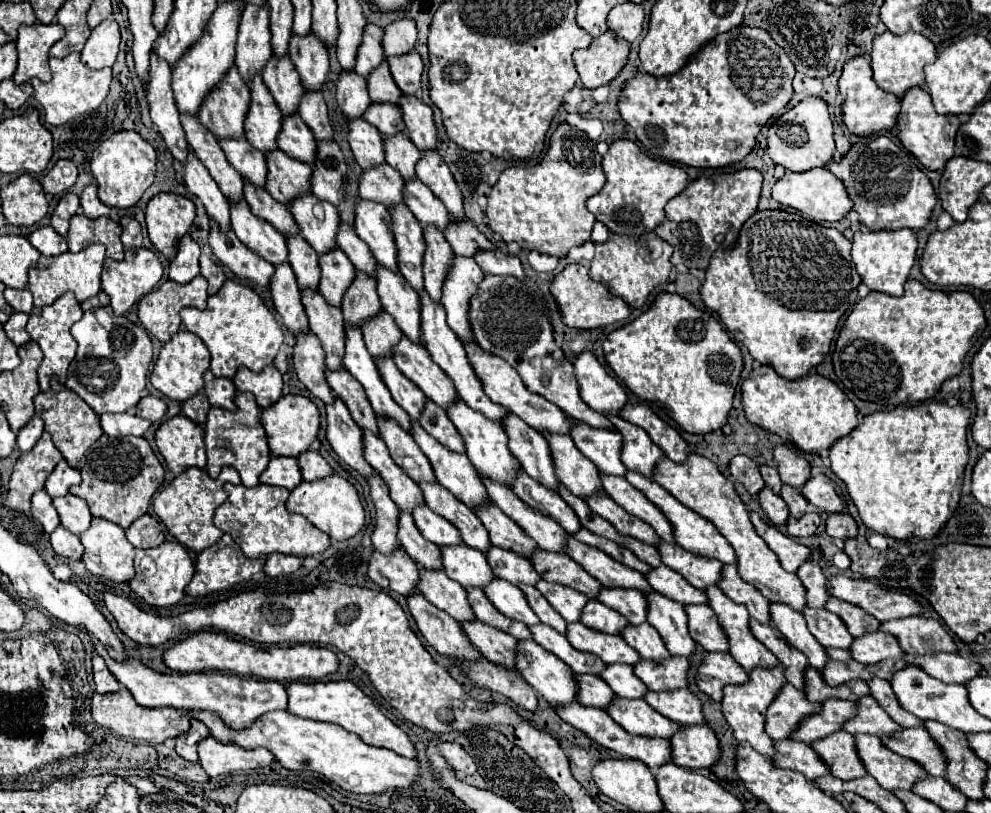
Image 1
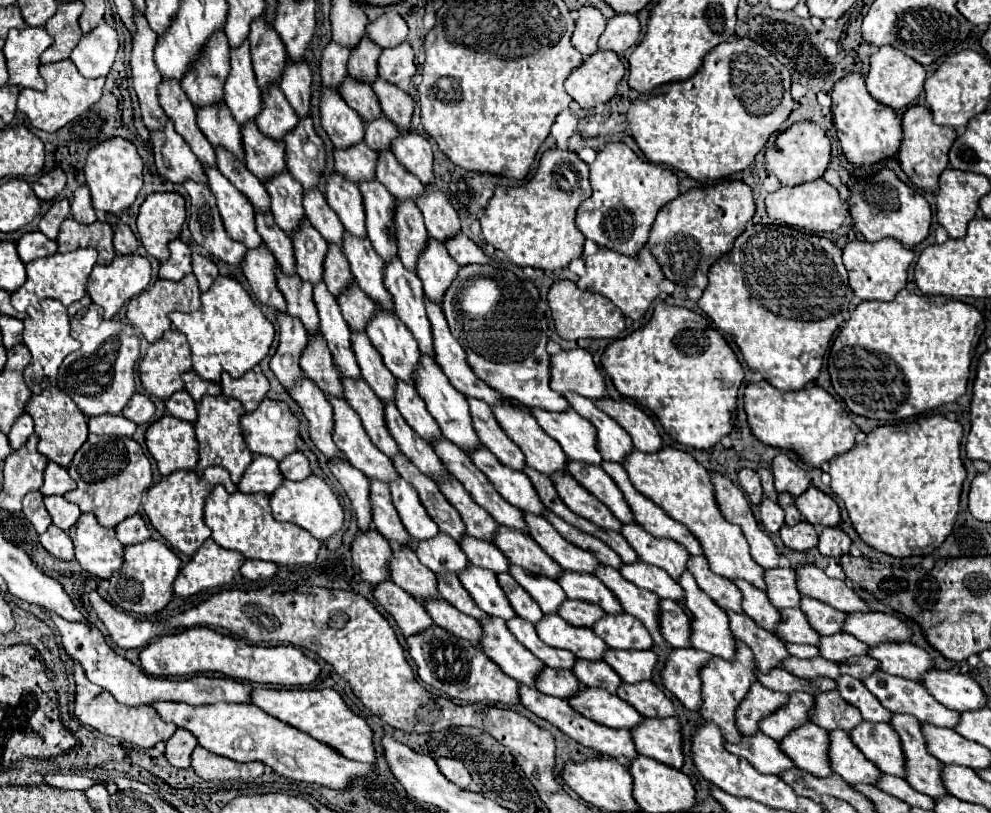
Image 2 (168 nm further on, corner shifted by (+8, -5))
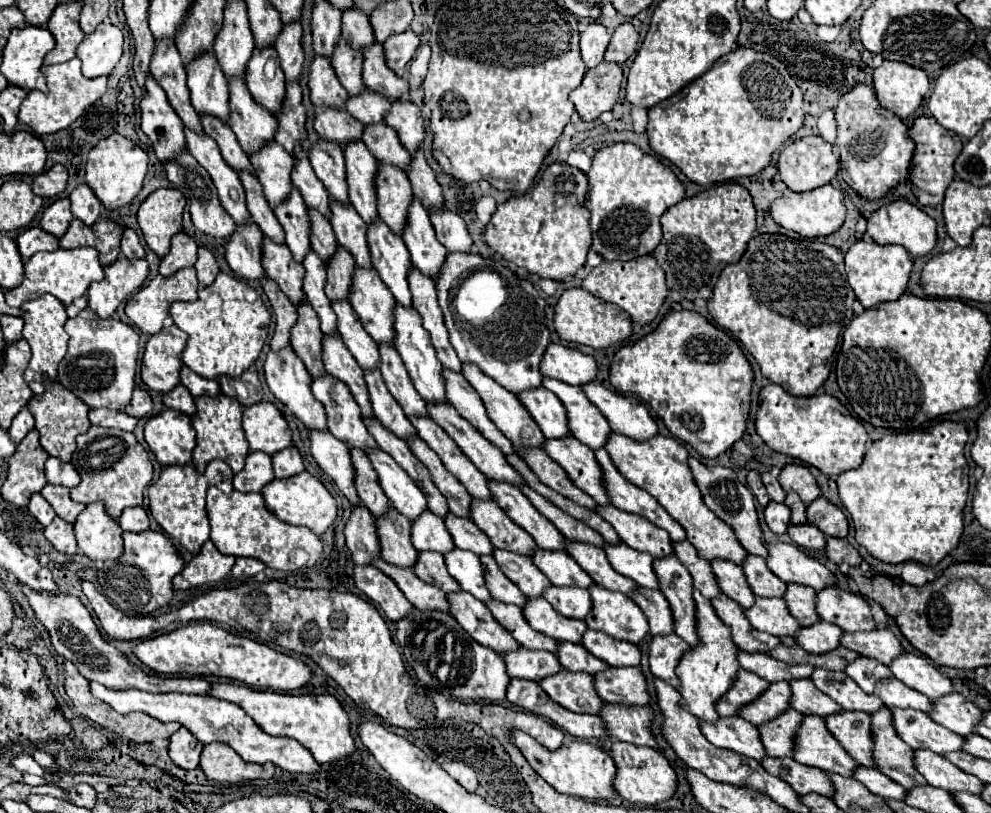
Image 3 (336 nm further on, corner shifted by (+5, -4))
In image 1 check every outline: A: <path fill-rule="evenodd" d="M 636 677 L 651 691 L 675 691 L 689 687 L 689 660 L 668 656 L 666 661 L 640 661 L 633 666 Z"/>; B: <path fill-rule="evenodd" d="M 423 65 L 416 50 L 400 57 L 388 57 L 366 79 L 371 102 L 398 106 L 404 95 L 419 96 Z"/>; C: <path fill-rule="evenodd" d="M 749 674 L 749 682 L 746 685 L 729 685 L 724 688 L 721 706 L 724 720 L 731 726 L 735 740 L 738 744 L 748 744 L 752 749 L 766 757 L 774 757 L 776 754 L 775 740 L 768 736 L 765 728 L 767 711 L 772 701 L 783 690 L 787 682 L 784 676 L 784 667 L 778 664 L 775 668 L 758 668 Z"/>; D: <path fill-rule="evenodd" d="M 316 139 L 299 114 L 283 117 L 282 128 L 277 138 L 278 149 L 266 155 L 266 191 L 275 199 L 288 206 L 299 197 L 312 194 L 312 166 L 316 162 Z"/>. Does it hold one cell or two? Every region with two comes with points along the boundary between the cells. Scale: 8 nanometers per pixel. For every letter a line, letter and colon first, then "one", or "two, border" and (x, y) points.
A: one
B: two, border (387, 61), (390, 75), (396, 86), (404, 94)
C: one
D: two, border (278, 149), (288, 156), (311, 166)

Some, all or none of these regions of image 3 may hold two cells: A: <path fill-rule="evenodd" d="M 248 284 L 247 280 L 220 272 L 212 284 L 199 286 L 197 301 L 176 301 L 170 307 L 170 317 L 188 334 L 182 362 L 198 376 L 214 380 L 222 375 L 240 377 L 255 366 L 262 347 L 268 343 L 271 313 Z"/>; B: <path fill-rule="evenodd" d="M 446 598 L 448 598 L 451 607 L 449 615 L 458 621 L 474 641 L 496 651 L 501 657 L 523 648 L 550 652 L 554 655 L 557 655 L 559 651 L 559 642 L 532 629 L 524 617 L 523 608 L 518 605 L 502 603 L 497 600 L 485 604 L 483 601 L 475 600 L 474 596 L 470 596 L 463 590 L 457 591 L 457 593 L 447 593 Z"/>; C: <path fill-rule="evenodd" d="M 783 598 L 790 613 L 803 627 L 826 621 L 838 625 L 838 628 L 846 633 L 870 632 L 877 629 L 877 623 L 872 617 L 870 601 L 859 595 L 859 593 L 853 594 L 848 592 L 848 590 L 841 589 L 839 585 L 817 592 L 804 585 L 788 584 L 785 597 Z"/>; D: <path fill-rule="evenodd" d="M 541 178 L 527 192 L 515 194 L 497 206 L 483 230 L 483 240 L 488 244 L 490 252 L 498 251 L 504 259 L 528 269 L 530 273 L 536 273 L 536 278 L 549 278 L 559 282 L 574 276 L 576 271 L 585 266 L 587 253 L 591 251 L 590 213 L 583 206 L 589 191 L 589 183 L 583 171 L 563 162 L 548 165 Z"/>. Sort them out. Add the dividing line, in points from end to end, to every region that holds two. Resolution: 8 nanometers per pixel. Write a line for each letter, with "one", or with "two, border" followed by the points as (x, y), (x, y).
A: one
B: two, border (486, 604), (485, 607), (493, 618), (522, 648)
C: two, border (816, 591), (815, 609), (823, 620)
D: one

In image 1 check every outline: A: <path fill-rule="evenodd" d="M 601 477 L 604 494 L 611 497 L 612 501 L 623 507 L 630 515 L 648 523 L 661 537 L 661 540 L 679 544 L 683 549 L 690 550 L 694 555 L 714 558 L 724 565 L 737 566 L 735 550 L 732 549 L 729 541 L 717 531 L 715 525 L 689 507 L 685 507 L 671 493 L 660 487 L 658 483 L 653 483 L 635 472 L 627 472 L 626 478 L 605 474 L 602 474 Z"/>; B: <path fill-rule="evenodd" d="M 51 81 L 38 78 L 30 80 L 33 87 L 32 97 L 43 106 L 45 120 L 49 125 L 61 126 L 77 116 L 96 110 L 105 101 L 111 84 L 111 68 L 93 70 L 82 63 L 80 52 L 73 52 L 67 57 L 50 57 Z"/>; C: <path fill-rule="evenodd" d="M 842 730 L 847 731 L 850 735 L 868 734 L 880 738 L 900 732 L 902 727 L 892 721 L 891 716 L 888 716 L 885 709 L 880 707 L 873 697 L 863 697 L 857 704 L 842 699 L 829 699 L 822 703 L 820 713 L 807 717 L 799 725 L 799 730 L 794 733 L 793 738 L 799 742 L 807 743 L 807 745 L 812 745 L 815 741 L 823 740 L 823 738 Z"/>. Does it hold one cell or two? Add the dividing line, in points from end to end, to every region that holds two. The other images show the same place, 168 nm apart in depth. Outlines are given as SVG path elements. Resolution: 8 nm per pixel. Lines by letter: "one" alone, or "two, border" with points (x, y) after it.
A: two, border (626, 478), (670, 522), (671, 531), (676, 543)
B: one
C: two, border (857, 704), (857, 712), (842, 727), (843, 729)

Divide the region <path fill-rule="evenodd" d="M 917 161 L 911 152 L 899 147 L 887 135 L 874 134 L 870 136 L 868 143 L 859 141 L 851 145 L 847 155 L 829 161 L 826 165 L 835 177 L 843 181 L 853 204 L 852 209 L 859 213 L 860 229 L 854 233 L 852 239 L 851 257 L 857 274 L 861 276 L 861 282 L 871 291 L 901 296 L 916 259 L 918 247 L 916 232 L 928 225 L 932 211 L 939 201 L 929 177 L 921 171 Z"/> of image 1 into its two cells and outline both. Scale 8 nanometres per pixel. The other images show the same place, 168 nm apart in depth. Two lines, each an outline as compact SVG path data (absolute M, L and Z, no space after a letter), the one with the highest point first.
M874 134L869 142L851 145L847 155L829 161L829 171L843 181L845 190L859 213L860 227L871 231L894 231L909 228L923 230L930 221L938 196L925 172L917 165L918 159L904 147L899 147L887 135Z
M860 227L852 239L851 257L861 282L871 291L901 296L917 253L917 231L909 228L894 231L871 231Z

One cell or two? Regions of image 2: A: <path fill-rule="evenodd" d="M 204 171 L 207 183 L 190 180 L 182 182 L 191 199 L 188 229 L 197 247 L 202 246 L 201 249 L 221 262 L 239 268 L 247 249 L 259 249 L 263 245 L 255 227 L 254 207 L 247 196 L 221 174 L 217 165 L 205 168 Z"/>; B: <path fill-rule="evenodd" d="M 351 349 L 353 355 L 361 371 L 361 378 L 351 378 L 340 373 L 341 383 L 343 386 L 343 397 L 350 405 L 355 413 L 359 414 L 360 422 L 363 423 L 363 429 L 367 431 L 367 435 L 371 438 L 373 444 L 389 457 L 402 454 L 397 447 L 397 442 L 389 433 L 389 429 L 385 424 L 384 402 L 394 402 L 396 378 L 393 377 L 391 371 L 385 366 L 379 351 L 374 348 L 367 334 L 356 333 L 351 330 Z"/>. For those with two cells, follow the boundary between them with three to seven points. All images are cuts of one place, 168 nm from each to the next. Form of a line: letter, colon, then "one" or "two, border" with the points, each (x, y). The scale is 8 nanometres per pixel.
A: two, border (207, 182), (208, 188), (215, 198), (224, 228), (234, 239), (239, 240), (248, 248)
B: two, border (362, 377), (370, 389), (384, 401)

